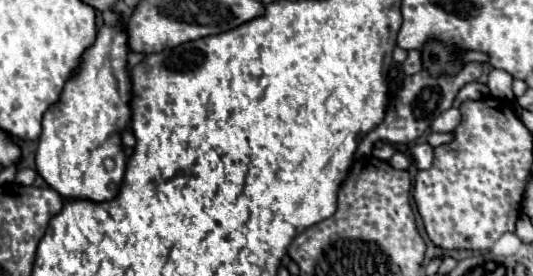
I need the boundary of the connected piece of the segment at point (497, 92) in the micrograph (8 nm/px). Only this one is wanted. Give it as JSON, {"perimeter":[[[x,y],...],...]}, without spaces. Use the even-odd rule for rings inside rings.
{"perimeter":[[[493,69],[487,79],[490,94],[497,99],[508,99],[507,101],[512,101],[514,98],[512,83],[513,77],[501,69]]]}

